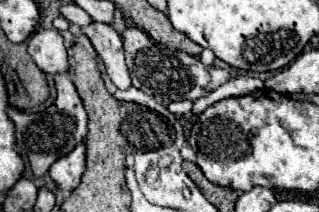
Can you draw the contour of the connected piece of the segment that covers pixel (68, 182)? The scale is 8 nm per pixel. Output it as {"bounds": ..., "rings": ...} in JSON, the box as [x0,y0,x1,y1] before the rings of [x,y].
{"bounds":[49,145,85,191],"rings":[[[77,145],[67,157],[55,161],[49,169],[49,177],[61,191],[73,191],[81,183],[85,171],[85,145]]]}

